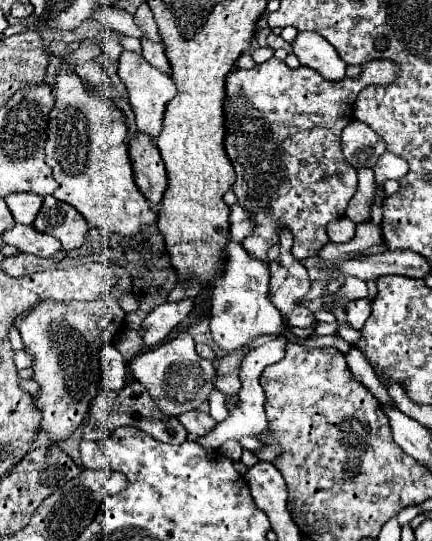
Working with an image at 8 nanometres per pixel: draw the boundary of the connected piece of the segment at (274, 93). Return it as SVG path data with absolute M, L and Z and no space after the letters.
M275 56L263 64L257 64L251 70L235 68L227 76L225 148L237 174L233 192L237 194L239 204L247 212L251 212L251 218L255 222L253 234L243 240L243 248L251 256L267 260L267 250L279 242L279 226L287 226L293 232L293 256L297 260L315 256L317 250L327 244L329 238L325 226L331 220L343 218L349 200L357 192L357 172L355 168L351 168L351 164L347 164L341 152L341 130L353 120L353 104L363 88L371 84L387 86L393 84L397 78L399 66L391 60L365 62L359 76L345 76L339 82L329 82L323 80L323 76L319 76L319 72L315 72L313 68L289 68L283 60L277 60Z

